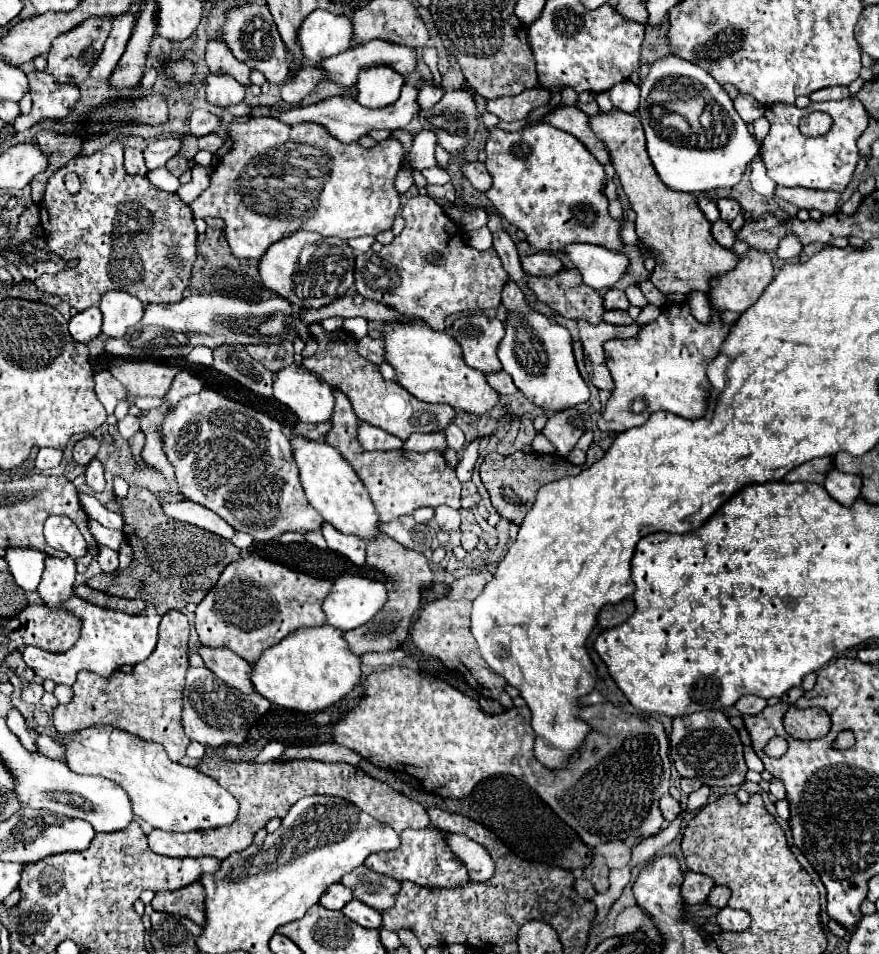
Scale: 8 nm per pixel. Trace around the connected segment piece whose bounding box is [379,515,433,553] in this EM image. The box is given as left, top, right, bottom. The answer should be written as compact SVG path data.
M403 515L403 517L393 519L389 523L381 523L379 529L385 535L391 535L395 541L399 541L403 547L409 547L419 553L429 549L433 543L433 539L429 535L429 527L417 523L411 515Z

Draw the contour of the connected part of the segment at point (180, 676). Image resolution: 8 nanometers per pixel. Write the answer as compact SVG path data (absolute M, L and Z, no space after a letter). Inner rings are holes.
M173 609L173 611L167 611L159 623L159 639L157 639L157 647L155 647L153 655L147 657L145 661L137 663L133 667L133 673L121 671L119 675L111 675L111 679L103 679L101 675L95 675L93 671L81 671L77 675L77 681L73 683L75 697L71 699L71 703L59 705L57 709L53 709L53 725L55 725L57 733L65 737L65 735L79 733L93 725L113 725L121 731L137 735L139 739L163 745L165 751L169 753L171 761L179 761L181 757L185 757L187 745L191 743L191 739L185 735L183 725L181 725L183 685L185 685L185 673L189 669L187 639L189 639L189 621L179 609Z

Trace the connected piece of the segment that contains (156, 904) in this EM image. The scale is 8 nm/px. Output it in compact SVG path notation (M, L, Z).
M191 883L179 891L155 893L151 905L155 911L183 915L197 925L205 925L205 891L201 883Z

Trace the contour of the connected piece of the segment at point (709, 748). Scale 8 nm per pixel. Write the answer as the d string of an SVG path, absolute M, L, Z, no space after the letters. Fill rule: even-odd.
M699 711L693 715L675 717L673 733L669 737L669 751L671 751L673 765L681 777L697 777L703 785L709 785L709 787L739 787L745 781L747 765L743 761L743 745L741 745L739 733L721 711Z

